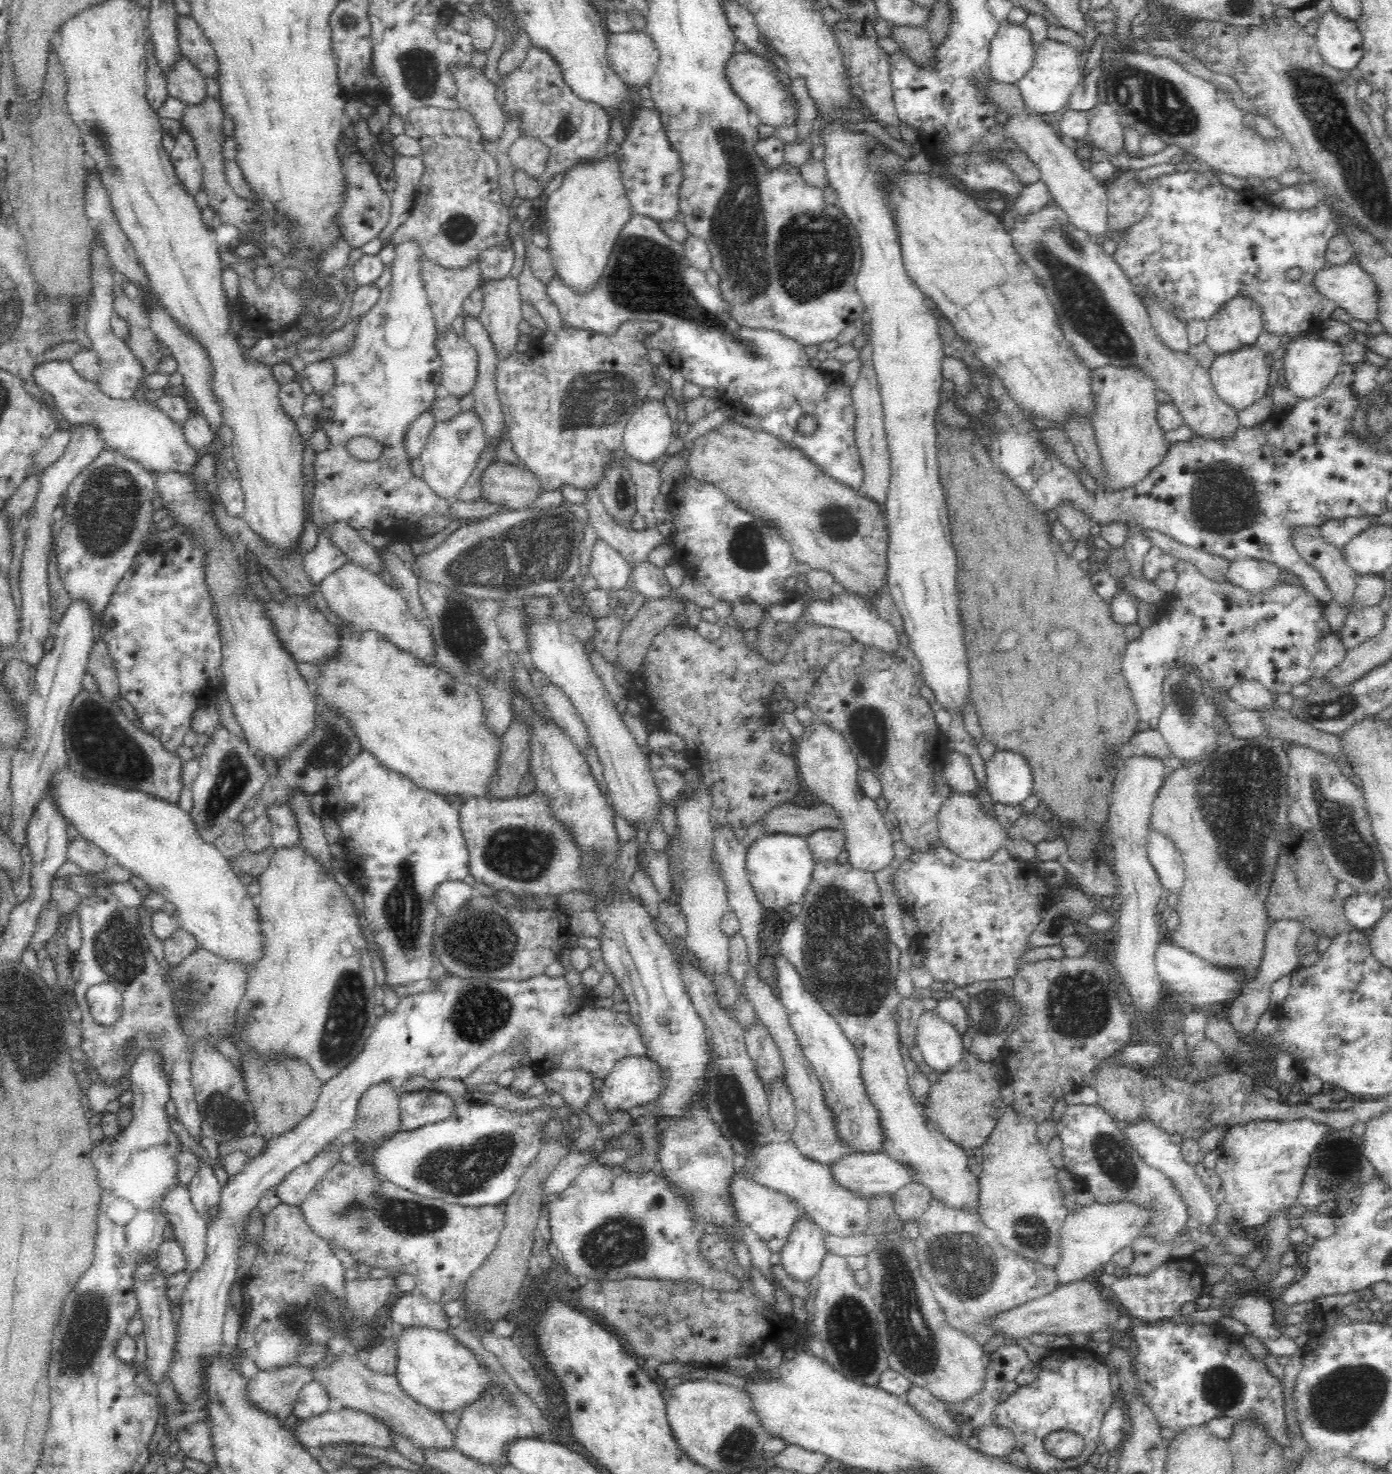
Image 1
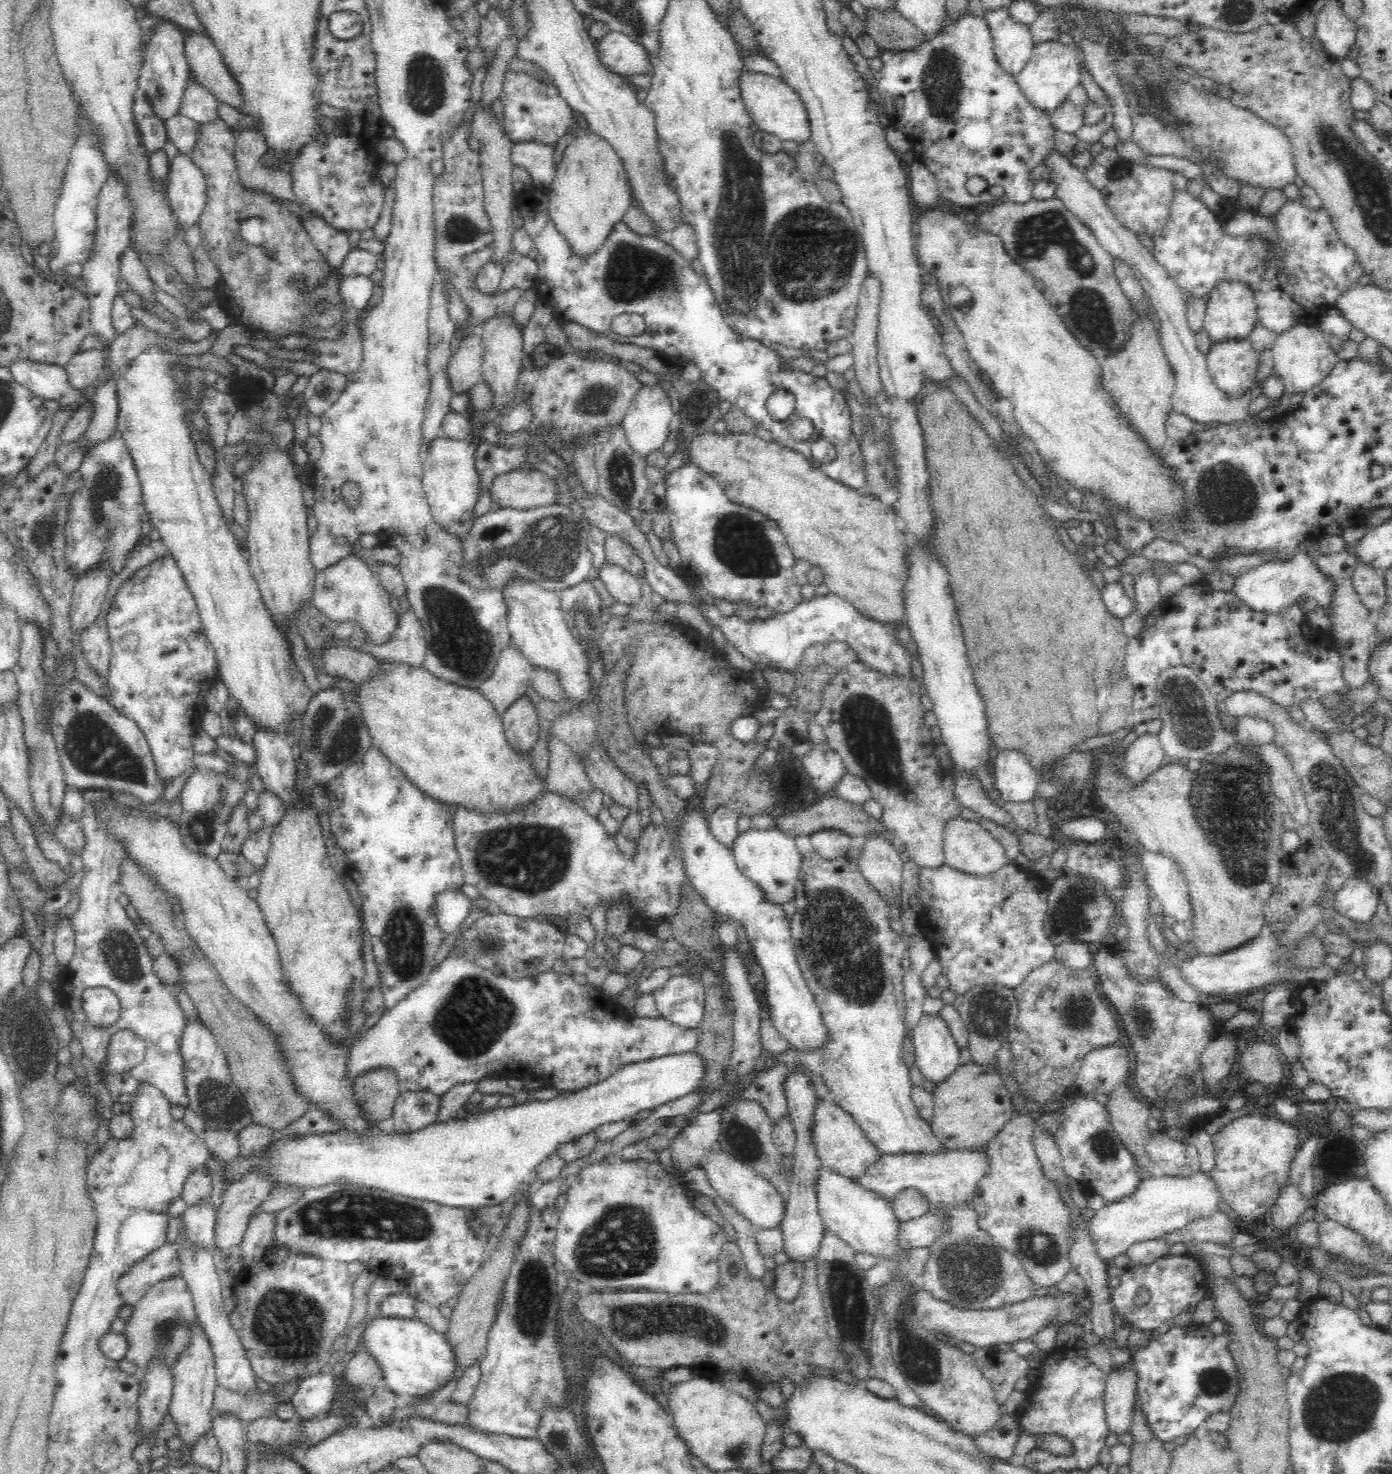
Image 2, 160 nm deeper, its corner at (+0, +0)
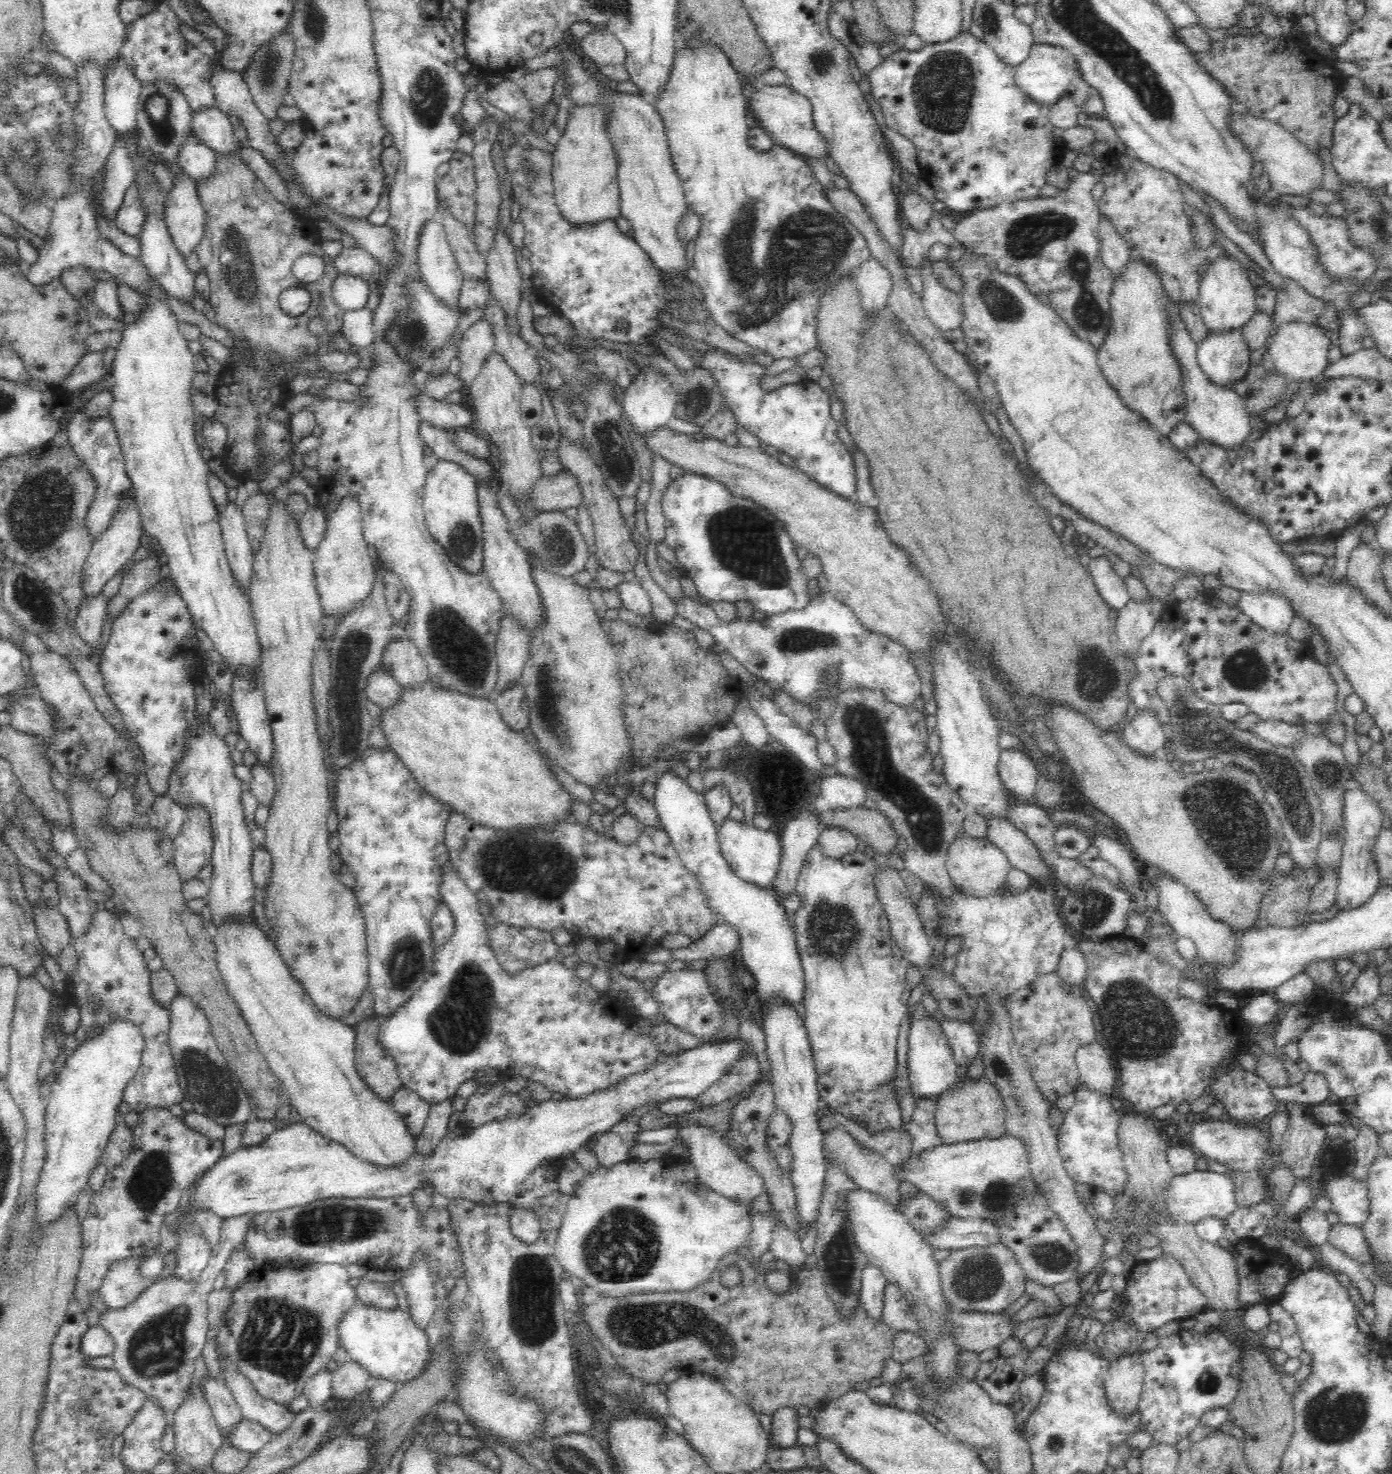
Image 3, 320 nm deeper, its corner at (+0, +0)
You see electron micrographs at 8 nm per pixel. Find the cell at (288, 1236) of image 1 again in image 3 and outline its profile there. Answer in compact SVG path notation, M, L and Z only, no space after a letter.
M266 1262L265 1264L262 1264L258 1267L256 1267L253 1270L253 1273L246 1279L245 1283L242 1283L238 1288L235 1288L232 1291L233 1294L233 1298L231 1303L228 1305L224 1317L223 1317L223 1321L224 1321L224 1326L222 1327L222 1329L220 1330L220 1332L218 1332L218 1336L216 1338L216 1350L218 1353L218 1360L220 1360L221 1358L219 1358L219 1356L222 1353L226 1353L226 1355L228 1355L228 1359L232 1359L232 1361L234 1361L234 1363L236 1363L236 1365L238 1365L238 1367L240 1367L240 1369L242 1369L242 1371L244 1371L244 1373L246 1373L246 1375L248 1375L248 1378L250 1378L250 1381L252 1381L252 1383L254 1383L254 1386L256 1386L256 1389L258 1389L258 1393L260 1393L260 1395L264 1396L264 1397L268 1397L280 1404L282 1404L283 1406L289 1406L290 1407L290 1402L297 1396L300 1396L300 1394L302 1394L302 1389L304 1388L304 1383L308 1380L310 1380L311 1377L313 1377L314 1375L316 1375L318 1372L320 1372L320 1370L323 1369L327 1369L327 1365L328 1362L330 1362L330 1360L333 1360L334 1356L334 1352L336 1352L336 1348L339 1347L339 1340L338 1340L338 1326L340 1326L340 1322L342 1322L342 1318L344 1318L344 1316L346 1316L346 1312L348 1312L348 1310L350 1310L350 1308L352 1308L352 1306L355 1306L358 1302L357 1298L356 1298L356 1289L354 1286L351 1286L348 1282L350 1282L350 1276L348 1275L348 1271L347 1271L347 1266L338 1264L338 1263L319 1263L319 1262L294 1262L295 1267L292 1267L291 1263L287 1263L287 1262L280 1262L280 1263L270 1263L270 1262Z

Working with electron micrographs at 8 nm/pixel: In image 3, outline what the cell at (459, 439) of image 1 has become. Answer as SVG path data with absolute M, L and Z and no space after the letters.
M439 459L432 470L427 472L423 487L426 525L432 537L446 547L448 555L468 571L483 570L483 523L478 500L479 485L461 464Z

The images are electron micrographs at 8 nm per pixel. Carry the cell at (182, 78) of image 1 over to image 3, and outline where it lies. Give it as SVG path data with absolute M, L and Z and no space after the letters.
M215 105L204 110L194 110L190 130L215 153L238 152L240 142L233 135L229 116Z

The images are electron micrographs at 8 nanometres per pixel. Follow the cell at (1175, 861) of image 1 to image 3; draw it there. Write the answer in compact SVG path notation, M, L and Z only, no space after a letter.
M1152 868L1152 887L1158 890L1159 905L1156 907L1160 914L1166 918L1168 925L1178 936L1190 938L1195 943L1197 949L1197 965L1203 966L1228 962L1234 958L1234 944L1238 942L1239 935L1234 935L1228 927L1216 922L1203 908L1203 904L1198 900L1194 891L1190 890L1184 883L1170 875L1166 871Z

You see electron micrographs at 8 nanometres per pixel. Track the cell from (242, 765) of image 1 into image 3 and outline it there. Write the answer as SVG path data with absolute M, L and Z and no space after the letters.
M188 803L185 821L173 839L174 862L182 881L194 879L212 860L214 831L210 811L202 803Z

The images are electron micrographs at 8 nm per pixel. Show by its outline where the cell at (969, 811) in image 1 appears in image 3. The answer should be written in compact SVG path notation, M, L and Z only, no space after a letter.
M968 833L954 837L947 850L946 866L951 882L962 887L969 895L987 895L997 891L1006 882L1010 861L1006 853L983 838L976 838Z

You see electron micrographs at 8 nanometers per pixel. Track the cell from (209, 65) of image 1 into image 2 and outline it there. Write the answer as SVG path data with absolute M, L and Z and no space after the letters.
M187 31L187 34L184 51L194 78L217 98L218 103L230 105L238 111L239 86L213 41L203 32Z

